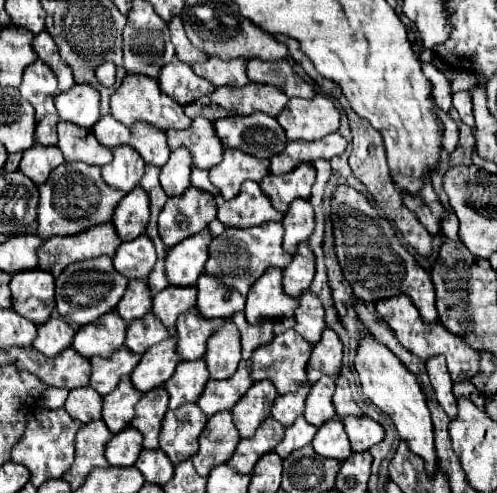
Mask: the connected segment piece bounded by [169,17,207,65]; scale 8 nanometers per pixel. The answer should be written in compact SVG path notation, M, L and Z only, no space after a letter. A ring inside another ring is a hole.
M173 17L169 21L169 31L171 31L171 39L175 45L175 57L187 65L193 63L203 63L207 59L207 55L203 51L199 51L197 47L191 45L191 41L187 39L185 31L183 31L183 23L179 17Z

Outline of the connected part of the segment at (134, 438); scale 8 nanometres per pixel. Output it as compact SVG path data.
M127 427L121 435L113 435L113 439L105 447L105 457L113 467L131 467L135 465L141 453L143 437L137 429Z

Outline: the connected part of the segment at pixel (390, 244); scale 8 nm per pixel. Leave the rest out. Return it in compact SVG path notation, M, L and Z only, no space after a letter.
M339 185L331 197L331 223L335 239L335 255L343 277L351 283L353 293L365 303L387 299L393 295L409 295L425 321L437 321L435 287L431 275L407 253L389 219L381 217L373 203L349 185Z

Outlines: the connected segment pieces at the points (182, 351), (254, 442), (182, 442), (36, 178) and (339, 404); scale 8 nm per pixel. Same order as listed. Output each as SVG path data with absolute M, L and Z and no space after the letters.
M197 309L179 315L177 319L177 355L183 361L195 361L205 355L207 339L223 325L221 319L201 319Z
M273 417L265 419L253 437L239 441L239 445L237 445L235 453L231 455L231 459L227 461L227 465L241 475L251 475L259 457L273 451L275 445L283 439L283 431L285 431L285 427L281 423L277 423Z
M195 403L165 413L159 441L173 465L183 463L197 453L197 437L205 423L207 417L201 415L201 409Z
M33 145L29 151L23 153L19 171L27 175L35 185L43 185L49 177L49 173L63 163L63 155L57 147L45 147L45 145Z
M343 375L337 377L337 389L335 389L335 395L333 395L333 405L335 405L339 417L345 417L345 415L355 415L355 417L363 415L363 411L359 409L359 405L351 397L349 381Z

